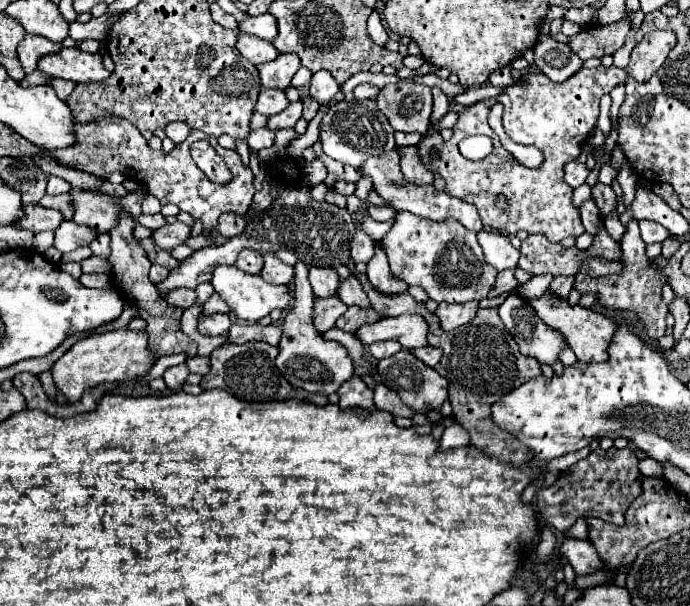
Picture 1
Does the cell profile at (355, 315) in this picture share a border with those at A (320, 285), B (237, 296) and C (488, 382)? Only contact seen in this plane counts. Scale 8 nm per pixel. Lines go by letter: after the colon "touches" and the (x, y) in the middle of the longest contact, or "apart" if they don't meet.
A: apart
B: apart
C: touches (377, 310)

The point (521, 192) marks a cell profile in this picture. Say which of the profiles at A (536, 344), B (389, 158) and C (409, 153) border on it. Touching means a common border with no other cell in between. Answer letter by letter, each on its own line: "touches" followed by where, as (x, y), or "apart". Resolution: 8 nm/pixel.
A: apart
B: touches (467, 202)
C: touches (421, 160)

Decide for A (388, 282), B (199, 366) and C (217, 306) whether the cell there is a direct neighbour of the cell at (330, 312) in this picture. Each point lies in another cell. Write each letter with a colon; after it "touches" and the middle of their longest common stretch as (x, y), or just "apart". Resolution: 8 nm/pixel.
A: apart
B: apart
C: apart

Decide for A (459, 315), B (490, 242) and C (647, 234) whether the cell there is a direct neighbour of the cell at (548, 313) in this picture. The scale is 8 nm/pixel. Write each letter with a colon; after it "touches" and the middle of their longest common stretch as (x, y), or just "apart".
A: apart
B: apart
C: apart

